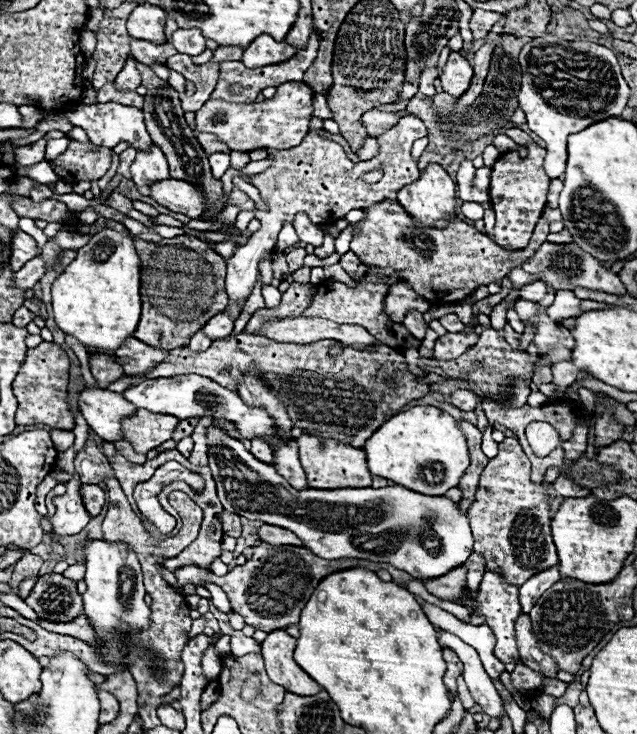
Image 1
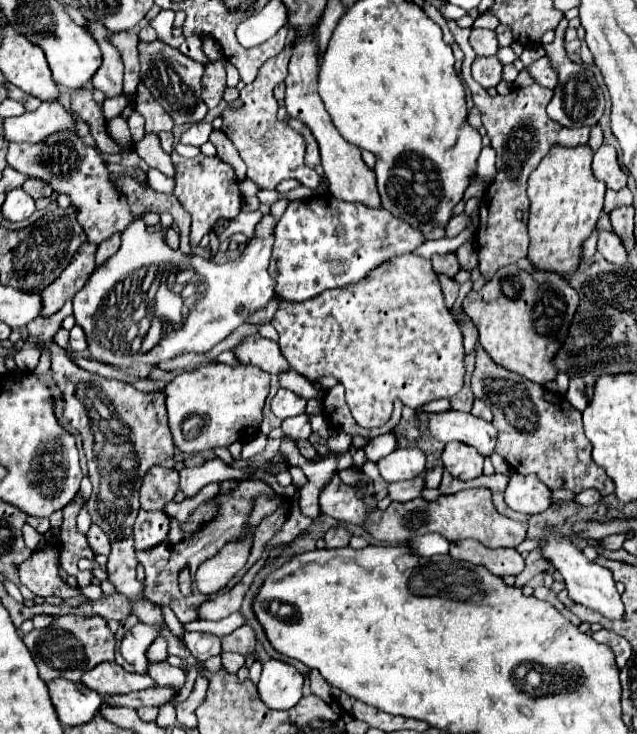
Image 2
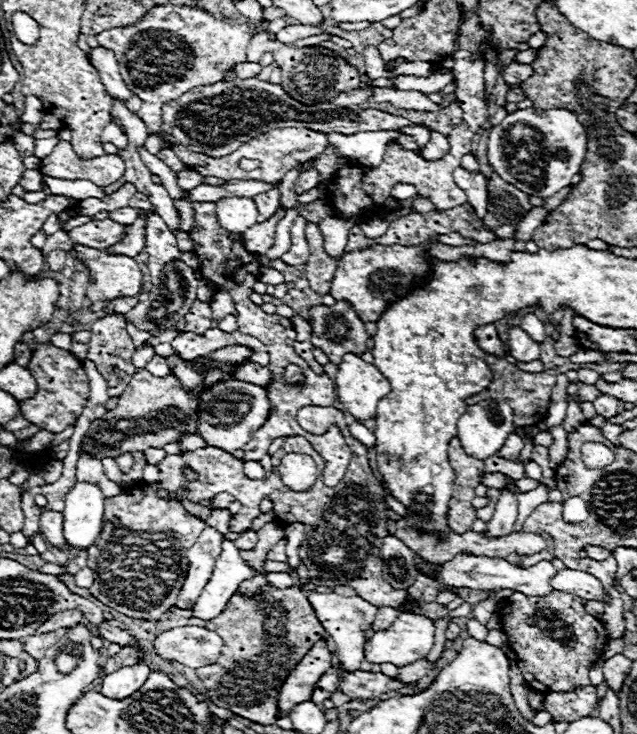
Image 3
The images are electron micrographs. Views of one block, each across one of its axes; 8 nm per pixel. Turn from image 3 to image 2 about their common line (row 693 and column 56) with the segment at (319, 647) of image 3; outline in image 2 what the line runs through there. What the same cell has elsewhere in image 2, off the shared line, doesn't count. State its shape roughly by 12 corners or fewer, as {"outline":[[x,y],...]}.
{"outline":[[96,244],[42,290],[42,316],[62,308],[94,270]]}

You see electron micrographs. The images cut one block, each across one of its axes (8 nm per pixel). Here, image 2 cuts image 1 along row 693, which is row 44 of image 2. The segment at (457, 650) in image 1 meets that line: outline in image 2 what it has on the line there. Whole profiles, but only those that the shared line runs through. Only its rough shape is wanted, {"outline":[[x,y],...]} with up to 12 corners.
{"outline":[[472,30],[470,46],[478,56],[498,50],[494,30]]}

